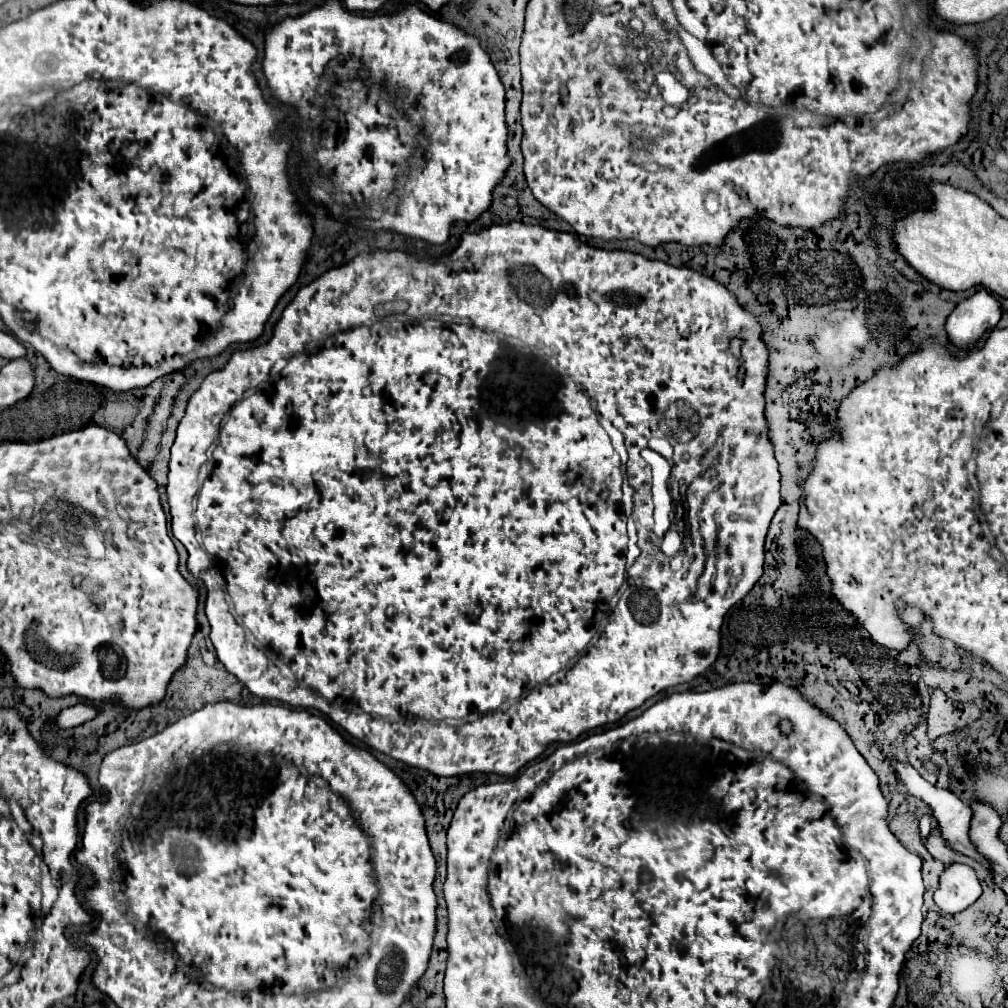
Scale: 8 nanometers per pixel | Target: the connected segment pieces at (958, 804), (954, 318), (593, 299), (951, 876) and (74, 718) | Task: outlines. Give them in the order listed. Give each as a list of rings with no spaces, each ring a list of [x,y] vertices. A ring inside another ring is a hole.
[[[894,760],[892,766],[894,766],[898,778],[906,784],[908,792],[910,792],[912,796],[918,796],[922,802],[926,802],[926,804],[930,806],[932,814],[934,814],[936,820],[940,822],[940,828],[942,828],[944,838],[948,840],[948,846],[954,848],[954,850],[960,852],[960,854],[966,854],[966,856],[978,860],[978,862],[984,864],[986,868],[990,868],[988,862],[986,862],[984,858],[980,858],[980,854],[976,854],[976,852],[972,850],[972,844],[970,844],[970,840],[968,840],[968,826],[970,826],[970,818],[972,818],[972,810],[970,810],[970,806],[968,806],[966,802],[962,802],[954,792],[950,792],[950,790],[940,790],[940,788],[934,788],[932,784],[928,784],[928,782],[926,782],[926,780],[924,780],[924,778],[910,766],[910,764],[902,764],[902,762]]]
[[[978,290],[974,296],[962,300],[946,320],[950,344],[958,350],[970,350],[986,330],[992,330],[1000,320],[1000,304],[988,290]]]
[[[508,222],[508,224],[492,224],[492,226],[488,226],[488,228],[484,228],[484,230],[480,230],[480,232],[462,232],[462,238],[460,238],[460,242],[458,242],[458,246],[456,246],[456,248],[454,248],[454,250],[452,250],[452,252],[450,252],[450,254],[448,254],[448,256],[444,256],[444,258],[440,258],[440,260],[434,260],[434,262],[430,262],[430,260],[424,260],[424,258],[422,258],[422,260],[418,260],[418,258],[414,258],[414,256],[410,256],[410,254],[406,254],[406,252],[402,252],[402,250],[374,250],[374,252],[368,252],[368,254],[358,254],[358,256],[356,256],[356,258],[352,258],[352,262],[348,262],[348,264],[344,264],[344,266],[338,266],[338,268],[332,268],[332,270],[328,270],[328,272],[324,272],[324,274],[322,274],[322,276],[320,276],[320,278],[316,278],[316,280],[314,280],[314,282],[310,282],[310,284],[308,284],[308,286],[304,286],[304,288],[300,288],[300,292],[298,292],[298,294],[296,294],[296,298],[294,298],[294,300],[292,300],[292,302],[290,302],[290,304],[288,304],[288,308],[286,308],[286,310],[284,310],[284,314],[282,314],[282,318],[280,318],[280,320],[278,320],[278,324],[276,324],[276,328],[274,328],[274,336],[272,336],[272,340],[270,340],[270,342],[268,342],[268,344],[264,344],[264,346],[258,346],[258,348],[252,348],[252,350],[236,350],[236,352],[234,352],[234,354],[232,354],[232,358],[230,358],[230,360],[228,360],[228,364],[226,364],[226,366],[224,366],[224,368],[222,368],[222,370],[218,370],[218,372],[212,372],[212,374],[208,374],[208,376],[206,376],[206,378],[204,378],[204,382],[202,382],[202,386],[200,386],[200,388],[198,388],[198,392],[194,392],[194,394],[192,394],[192,398],[190,398],[190,402],[188,402],[188,408],[186,408],[186,414],[184,414],[184,418],[182,418],[182,420],[180,420],[180,424],[178,424],[178,430],[176,430],[176,440],[174,440],[174,446],[172,446],[172,458],[170,458],[170,470],[168,470],[168,484],[166,484],[166,494],[168,494],[168,506],[170,506],[170,514],[172,514],[172,534],[174,534],[174,538],[178,538],[178,540],[180,540],[180,542],[182,542],[182,544],[184,544],[184,548],[186,548],[186,550],[188,550],[188,570],[190,570],[190,572],[192,572],[192,574],[194,574],[194,576],[198,576],[198,578],[200,578],[200,580],[202,580],[202,582],[204,582],[204,584],[206,584],[206,616],[208,616],[208,622],[210,622],[210,628],[212,628],[212,630],[210,630],[210,640],[212,640],[212,644],[214,644],[214,648],[216,648],[216,656],[218,656],[218,660],[220,660],[220,662],[222,662],[222,664],[224,664],[224,668],[226,668],[226,670],[228,670],[228,672],[230,672],[230,674],[234,674],[234,676],[236,676],[236,678],[238,678],[238,680],[240,680],[240,682],[242,682],[242,684],[244,684],[244,686],[246,686],[246,688],[248,688],[248,690],[250,690],[250,692],[252,692],[252,694],[254,694],[254,696],[258,696],[258,698],[262,698],[262,700],[280,700],[280,702],[286,702],[286,704],[290,704],[290,706],[296,706],[296,708],[302,708],[302,694],[298,694],[298,690],[312,690],[312,692],[316,692],[316,694],[318,694],[318,696],[322,696],[322,698],[324,698],[324,700],[328,700],[328,702],[332,702],[332,700],[340,700],[340,702],[342,702],[342,704],[340,704],[340,706],[342,706],[342,708],[346,708],[346,710],[328,710],[328,712],[324,712],[324,714],[326,714],[326,716],[328,716],[328,718],[330,718],[330,720],[332,720],[332,722],[334,722],[334,724],[338,724],[338,726],[342,726],[342,728],[344,728],[344,730],[346,730],[346,732],[348,732],[348,734],[350,734],[350,736],[352,736],[352,738],[356,738],[356,740],[362,740],[362,742],[364,742],[364,744],[366,744],[366,746],[370,746],[370,748],[372,748],[372,750],[378,750],[378,752],[382,752],[382,754],[388,754],[388,756],[392,756],[392,758],[394,758],[394,760],[400,760],[400,762],[404,762],[404,764],[408,764],[408,766],[414,766],[414,768],[422,768],[422,770],[428,770],[428,772],[432,772],[432,774],[436,774],[436,776],[456,776],[456,774],[470,774],[470,772],[488,772],[488,774],[500,774],[500,776],[514,776],[514,774],[516,774],[516,772],[518,772],[518,770],[520,770],[520,768],[522,768],[522,766],[524,766],[524,764],[528,764],[528,762],[532,762],[532,760],[534,760],[534,758],[536,758],[536,756],[540,756],[540,754],[542,754],[542,752],[544,752],[544,748],[546,748],[546,746],[548,746],[548,744],[550,744],[550,742],[572,742],[572,740],[576,740],[576,738],[578,738],[578,736],[580,736],[580,734],[582,734],[582,732],[588,732],[588,730],[592,730],[592,728],[598,728],[598,726],[602,726],[602,724],[608,724],[608,722],[618,722],[618,720],[620,720],[620,718],[622,718],[622,716],[624,716],[624,714],[626,714],[626,712],[630,712],[630,710],[634,710],[634,708],[638,708],[638,706],[642,706],[642,704],[644,704],[644,702],[646,702],[646,700],[648,700],[648,698],[652,698],[652,696],[654,696],[654,694],[658,694],[658,692],[660,692],[660,690],[666,690],[666,688],[670,688],[670,686],[676,686],[676,684],[682,684],[682,682],[690,682],[690,680],[694,680],[694,678],[696,678],[696,676],[698,676],[698,674],[702,674],[702,672],[706,672],[706,670],[708,670],[708,668],[710,668],[710,666],[712,666],[712,664],[714,664],[714,662],[716,662],[716,658],[718,658],[718,654],[720,654],[720,626],[722,626],[722,622],[724,622],[724,616],[726,616],[726,612],[728,612],[728,610],[730,610],[730,608],[732,608],[732,606],[734,606],[734,604],[738,604],[738,602],[740,602],[740,600],[742,600],[742,598],[744,598],[744,594],[748,594],[748,592],[750,592],[750,590],[752,590],[752,586],[754,586],[754,584],[756,584],[756,582],[758,582],[758,578],[760,578],[760,574],[762,574],[762,564],[764,564],[764,538],[766,538],[766,532],[768,532],[768,526],[770,526],[770,520],[772,520],[772,516],[774,516],[774,512],[776,512],[776,510],[778,510],[778,506],[780,506],[780,472],[778,472],[778,464],[776,464],[776,460],[774,460],[774,450],[772,450],[772,444],[770,444],[770,442],[768,442],[768,436],[766,436],[766,418],[764,418],[764,384],[766,384],[766,364],[768,364],[768,350],[766,350],[766,346],[764,346],[764,342],[762,342],[762,340],[760,340],[760,334],[762,334],[762,330],[760,330],[760,324],[758,324],[758,322],[756,322],[756,318],[754,318],[754,316],[752,316],[752,314],[746,314],[746,310],[744,310],[744,308],[742,308],[742,306],[740,306],[740,304],[738,304],[738,302],[736,302],[736,298],[734,298],[734,294],[730,294],[730,292],[728,292],[728,290],[726,290],[726,288],[724,288],[724,286],[720,286],[720,284],[718,284],[718,282],[716,282],[716,280],[712,280],[712,278],[708,278],[708,276],[702,276],[702,274],[698,274],[698,272],[692,272],[692,270],[688,270],[688,268],[676,268],[676,266],[670,266],[670,264],[666,264],[666,262],[660,262],[660,260],[646,260],[646,258],[644,258],[644,256],[640,256],[640,254],[634,254],[634,252],[626,252],[626,250],[602,250],[602,248],[594,248],[594,246],[590,246],[590,244],[584,244],[584,242],[580,242],[580,240],[578,240],[578,238],[576,238],[576,236],[572,236],[572,234],[570,234],[570,232],[556,232],[556,230],[548,230],[548,228],[542,228],[542,226],[536,226],[536,224],[534,224],[534,226],[532,226],[532,224],[522,224],[522,222]],[[396,300],[404,300],[404,302],[408,302],[408,309],[407,309],[407,310],[406,310],[406,311],[405,311],[405,312],[404,312],[404,313],[402,313],[402,314],[392,314],[392,315],[389,315],[389,316],[386,316],[386,317],[384,317],[384,318],[383,318],[383,319],[382,319],[382,320],[380,320],[380,319],[378,319],[378,320],[377,320],[377,321],[375,321],[375,322],[374,322],[374,323],[372,323],[372,320],[376,320],[376,318],[380,318],[380,316],[378,316],[378,314],[376,314],[376,312],[374,312],[374,310],[376,310],[376,306],[380,306],[380,304],[386,304],[386,302],[396,302]],[[502,344],[507,344],[507,345],[508,345],[508,346],[511,346],[511,347],[516,347],[516,350],[504,350],[504,354],[499,354],[499,353],[500,353],[500,349],[501,349],[501,346],[502,346]],[[278,358],[288,358],[288,364],[286,364],[286,366],[284,366],[284,368],[282,368],[282,370],[278,370],[278,372],[270,372],[270,368],[272,368],[272,364],[274,364],[274,362],[276,362],[276,360],[278,360]],[[572,378],[576,378],[576,382],[580,382],[580,386],[584,386],[584,392],[588,392],[588,396],[590,396],[590,398],[592,398],[592,400],[594,400],[594,404],[596,404],[596,410],[600,410],[600,414],[604,414],[604,416],[603,416],[603,418],[604,418],[604,419],[602,419],[602,418],[601,418],[601,419],[600,419],[600,420],[599,420],[599,422],[598,422],[598,412],[596,412],[596,410],[594,410],[594,408],[592,408],[592,404],[590,404],[590,400],[588,400],[588,396],[586,396],[586,394],[584,394],[584,392],[582,392],[582,390],[580,390],[580,388],[578,388],[578,386],[576,386],[576,382],[574,382],[574,380],[572,380]],[[540,404],[544,404],[544,408],[546,408],[546,404],[552,404],[552,406],[554,406],[554,410],[558,410],[558,414],[556,414],[556,418],[548,418],[548,410],[540,410]],[[230,408],[232,408],[232,410],[231,410],[231,411],[230,411],[230,413],[229,413],[229,417],[228,417],[228,422],[226,422],[226,426],[224,426],[224,428],[221,428],[221,430],[220,430],[220,422],[222,422],[222,418],[224,418],[224,414],[226,414],[226,412],[228,412],[228,410],[230,410]],[[688,418],[692,418],[692,440],[690,440],[690,442],[684,442],[684,438],[680,438],[680,434],[684,434],[684,426],[688,426]],[[654,436],[656,436],[656,438],[666,438],[666,440],[668,440],[668,442],[670,442],[670,444],[672,444],[672,446],[673,446],[673,449],[674,449],[674,452],[673,452],[673,456],[672,456],[672,458],[671,458],[671,459],[670,459],[670,464],[671,464],[671,466],[672,466],[672,467],[673,467],[673,462],[675,462],[675,458],[677,458],[677,457],[680,457],[680,458],[681,458],[681,460],[682,460],[682,462],[684,462],[684,461],[685,461],[685,463],[688,463],[688,475],[690,475],[690,476],[689,476],[689,477],[690,477],[690,481],[689,481],[689,483],[690,483],[690,485],[688,485],[688,490],[687,490],[687,492],[686,492],[686,502],[687,502],[687,505],[688,505],[688,507],[689,507],[689,512],[688,512],[688,517],[689,517],[689,519],[688,519],[688,522],[690,522],[690,525],[691,525],[691,528],[690,528],[690,536],[691,536],[691,539],[692,539],[692,544],[693,544],[693,545],[692,545],[692,547],[693,547],[693,548],[692,548],[692,549],[693,549],[693,550],[692,550],[692,552],[696,552],[696,550],[694,550],[694,548],[700,548],[700,550],[702,550],[702,552],[704,552],[704,554],[706,554],[706,560],[704,560],[704,562],[702,562],[702,568],[700,568],[700,570],[698,570],[698,564],[696,564],[696,566],[694,566],[694,564],[692,564],[692,570],[694,570],[694,572],[696,572],[696,576],[694,576],[694,580],[698,580],[698,590],[697,590],[697,596],[696,596],[696,592],[692,592],[692,590],[688,590],[688,588],[686,588],[686,590],[682,590],[682,588],[680,588],[680,586],[670,586],[670,564],[669,564],[669,562],[670,562],[670,560],[668,560],[668,558],[666,558],[666,556],[664,556],[664,554],[662,554],[662,552],[656,552],[656,538],[654,538],[654,532],[652,532],[652,526],[654,526],[654,520],[652,520],[652,510],[654,510],[654,502],[652,502],[652,494],[650,494],[650,488],[646,488],[646,486],[644,486],[644,484],[646,484],[646,478],[648,478],[648,476],[650,476],[650,472],[648,472],[648,466],[646,466],[646,462],[644,462],[644,460],[642,460],[642,456],[640,456],[640,450],[644,450],[644,448],[648,448],[648,440],[650,440],[650,438],[654,438]],[[214,438],[218,438],[218,446],[216,446],[216,450],[214,450],[214,452],[212,452],[212,460],[210,460],[210,461],[209,461],[209,462],[207,462],[207,464],[206,464],[206,466],[207,466],[207,468],[206,468],[206,470],[208,470],[208,474],[206,474],[206,478],[204,478],[204,482],[203,482],[203,483],[202,483],[202,485],[201,485],[201,486],[200,486],[200,489],[199,489],[199,491],[198,491],[198,486],[196,486],[196,474],[198,474],[198,470],[200,470],[200,466],[202,466],[202,464],[204,464],[204,462],[206,462],[206,450],[208,450],[208,448],[210,448],[210,444],[212,444],[212,442],[214,442]],[[758,494],[762,494],[762,504],[760,504],[760,506],[756,506],[756,504],[752,504],[752,498],[754,498],[754,496],[758,496]],[[626,559],[627,559],[627,565],[628,565],[628,566],[631,566],[631,565],[633,565],[633,564],[634,564],[634,562],[635,562],[635,560],[636,560],[636,578],[630,578],[630,580],[632,580],[632,586],[628,586],[628,590],[624,590],[624,592],[622,592],[622,596],[620,596],[620,600],[618,600],[618,604],[616,604],[616,608],[614,608],[614,612],[612,612],[612,616],[610,616],[610,624],[608,624],[608,626],[606,626],[606,630],[604,630],[604,634],[602,634],[602,636],[600,636],[600,640],[598,640],[598,642],[596,642],[596,644],[594,644],[594,646],[590,646],[590,648],[586,648],[586,644],[588,644],[588,642],[590,642],[590,640],[592,640],[592,636],[594,636],[594,632],[596,632],[596,628],[594,628],[594,614],[596,614],[596,608],[598,608],[598,602],[602,602],[602,600],[604,600],[604,598],[612,598],[612,596],[614,596],[614,594],[616,594],[616,592],[618,592],[618,590],[620,590],[620,586],[622,586],[622,584],[624,584],[624,574],[626,574]],[[584,648],[586,648],[586,654],[584,654],[584,656],[582,656],[582,658],[580,658],[580,660],[578,660],[578,664],[576,664],[576,666],[574,666],[574,668],[570,668],[570,670],[568,670],[568,672],[566,672],[566,676],[564,676],[564,678],[562,678],[562,680],[560,680],[560,682],[558,682],[558,684],[554,684],[554,686],[550,686],[550,684],[544,684],[544,682],[546,682],[546,680],[548,680],[548,678],[550,678],[550,676],[552,676],[552,674],[556,674],[556,670],[562,670],[562,666],[566,666],[566,664],[568,664],[568,660],[572,660],[572,658],[574,658],[574,656],[576,656],[576,654],[578,654],[578,652],[580,652],[580,650],[584,650]],[[276,660],[280,660],[280,662],[282,662],[282,664],[284,664],[284,666],[288,666],[288,670],[290,670],[290,676],[284,676],[284,674],[282,674],[282,670],[280,670],[280,668],[278,668],[278,666],[276,666]]]
[[[952,864],[942,874],[942,892],[934,892],[934,904],[946,914],[966,910],[980,896],[980,882],[975,870],[964,864]]]
[[[78,704],[78,706],[72,706],[72,708],[66,708],[62,710],[56,718],[54,718],[54,724],[58,728],[74,728],[74,726],[80,726],[82,722],[90,720],[96,716],[96,710],[92,706],[86,706],[86,704]]]

